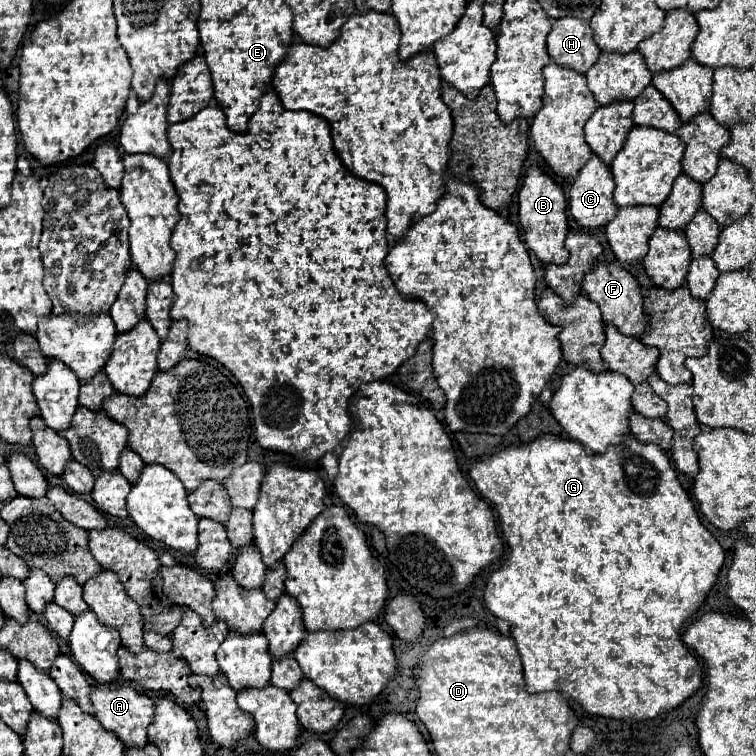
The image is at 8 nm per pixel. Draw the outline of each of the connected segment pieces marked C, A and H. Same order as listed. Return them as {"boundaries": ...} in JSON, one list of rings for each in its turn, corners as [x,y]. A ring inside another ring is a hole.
{"boundaries":[[[[592,154],[570,188],[570,214],[584,228],[598,228],[608,224],[618,206],[612,200],[614,180],[602,158]]],[[[108,682],[108,684],[94,684],[90,692],[90,700],[96,710],[98,722],[110,730],[116,732],[116,736],[124,742],[124,746],[144,746],[148,742],[146,738],[146,726],[152,722],[154,716],[154,700],[146,696],[144,692],[134,690],[128,682]]],[[[564,16],[562,20],[552,20],[552,32],[548,34],[548,54],[556,64],[586,74],[586,70],[596,62],[600,48],[586,20]]]]}

